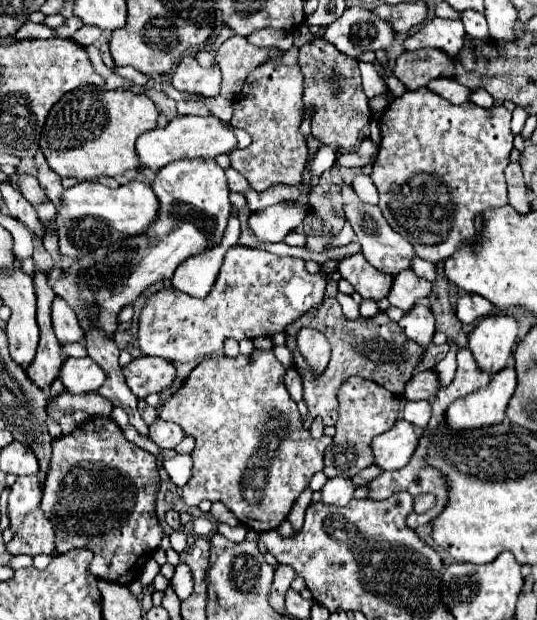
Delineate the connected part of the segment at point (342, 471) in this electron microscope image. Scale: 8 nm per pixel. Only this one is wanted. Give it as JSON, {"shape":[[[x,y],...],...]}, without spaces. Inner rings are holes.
{"shape":[[[347,378],[339,390],[339,418],[335,422],[335,436],[333,436],[333,444],[325,450],[325,476],[327,478],[353,478],[355,474],[359,474],[363,468],[373,464],[373,454],[371,454],[371,440],[375,436],[379,436],[381,432],[387,432],[393,428],[393,424],[397,422],[397,414],[399,414],[399,396],[393,396],[391,392],[387,392],[385,388],[381,388],[379,384],[365,380],[365,378]]]}

